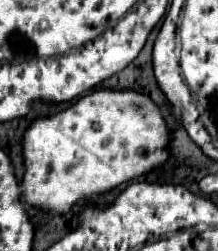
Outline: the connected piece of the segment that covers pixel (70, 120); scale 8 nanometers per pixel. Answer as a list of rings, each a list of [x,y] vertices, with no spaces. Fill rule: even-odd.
[[[94,91],[72,107],[48,119],[38,119],[24,135],[24,197],[30,205],[50,213],[68,213],[80,199],[96,199],[116,185],[152,171],[168,159],[168,125],[152,99],[138,91]]]

